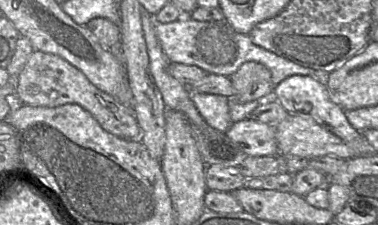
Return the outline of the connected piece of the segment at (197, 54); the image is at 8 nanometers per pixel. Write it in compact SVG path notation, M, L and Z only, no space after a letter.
M181 16L170 23L160 23L153 17L156 35L170 62L193 65L208 74L231 77L242 64L254 61L268 68L274 85L292 75L310 76L325 84L329 73L300 66L255 45L249 35L236 32L226 18L218 21L196 21L190 16Z

